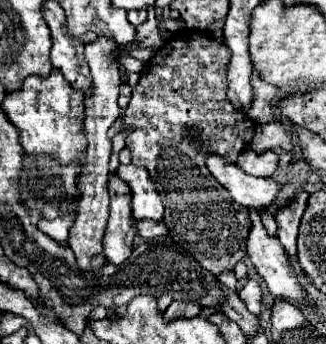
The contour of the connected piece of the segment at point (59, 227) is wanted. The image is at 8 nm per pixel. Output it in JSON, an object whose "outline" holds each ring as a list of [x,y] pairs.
{"outline":[[[74,199],[74,203],[72,203],[72,213],[70,213],[70,215],[66,215],[66,217],[58,217],[58,219],[54,219],[54,221],[40,219],[38,229],[40,229],[42,233],[50,235],[54,241],[66,245],[66,243],[68,243],[68,241],[66,241],[66,239],[68,239],[68,229],[70,229],[70,225],[74,223],[74,215],[76,215],[74,209],[76,209],[76,199]]]}

